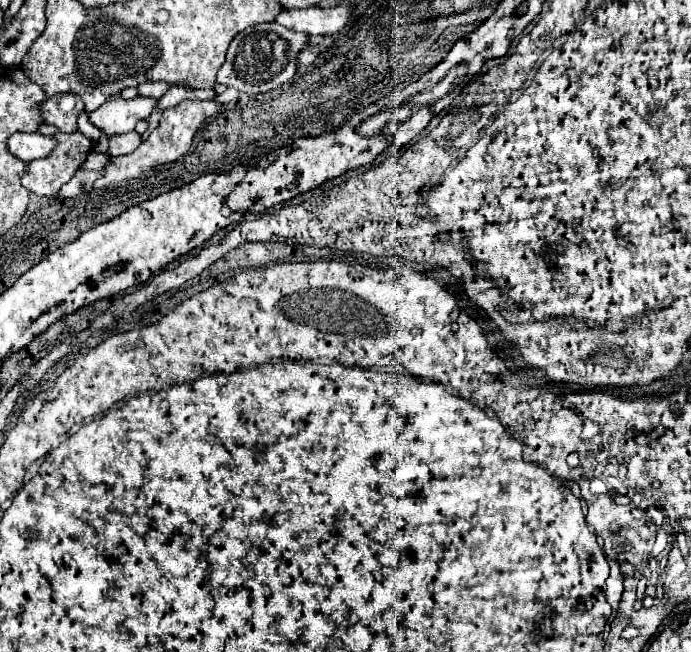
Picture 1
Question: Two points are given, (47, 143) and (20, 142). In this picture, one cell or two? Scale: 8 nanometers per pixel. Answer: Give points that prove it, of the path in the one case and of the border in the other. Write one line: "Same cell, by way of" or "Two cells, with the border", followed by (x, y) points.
Same cell, by way of (34, 142)

